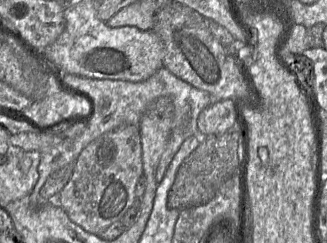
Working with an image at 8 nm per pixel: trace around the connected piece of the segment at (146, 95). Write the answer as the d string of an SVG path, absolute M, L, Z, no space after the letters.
M164 66L158 69L152 76L144 81L133 82L127 80L96 79L71 73L63 73L63 79L75 93L81 93L90 100L91 112L81 119L84 129L74 137L66 138L59 144L41 151L38 165L39 178L30 193L30 205L38 206L41 201L41 191L47 178L56 170L75 163L79 154L92 140L103 133L114 130L124 124L138 125L141 116L146 112L149 105L158 97L168 96L174 105L173 128L178 128L185 138L195 135L199 141L204 134L198 132L197 119L200 112L208 105L213 104L207 91L198 89L180 79Z

